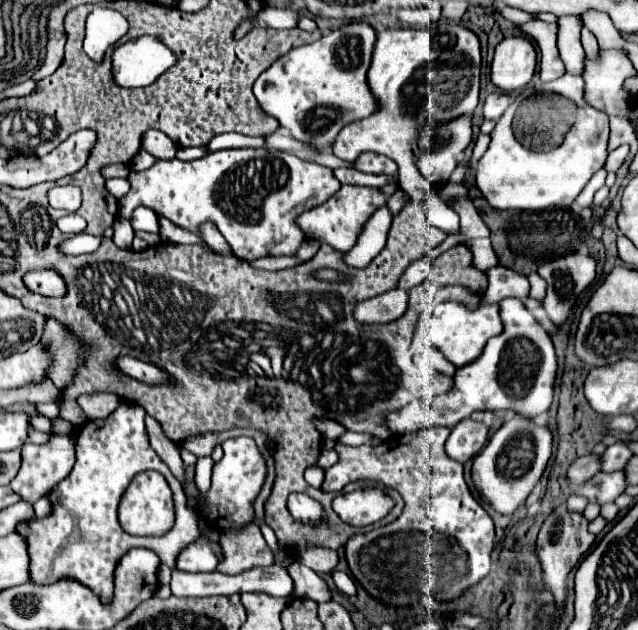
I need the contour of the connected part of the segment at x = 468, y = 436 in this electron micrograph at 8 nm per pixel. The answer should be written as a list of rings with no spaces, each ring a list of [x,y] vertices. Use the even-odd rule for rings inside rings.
[[[463,419],[453,427],[445,443],[445,451],[455,461],[465,463],[473,459],[473,455],[477,455],[485,447],[487,439],[489,439],[489,427],[485,423]]]

